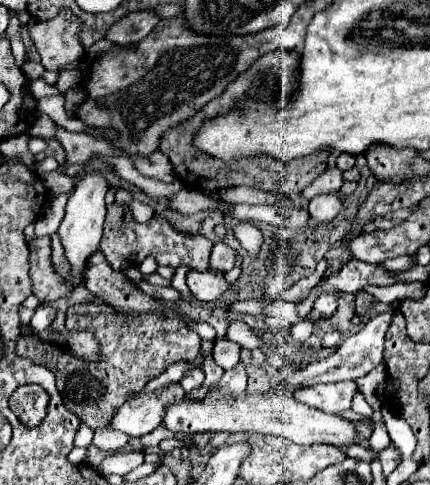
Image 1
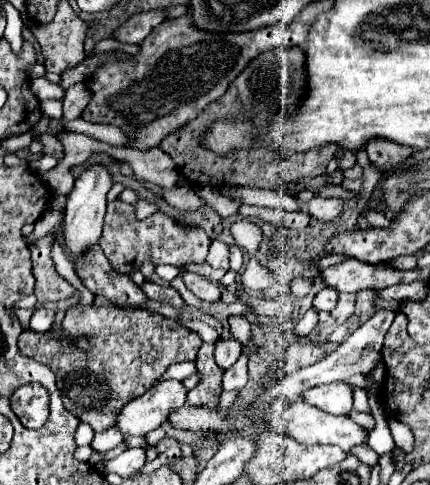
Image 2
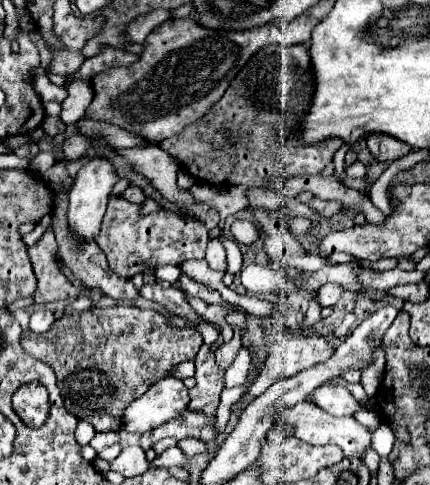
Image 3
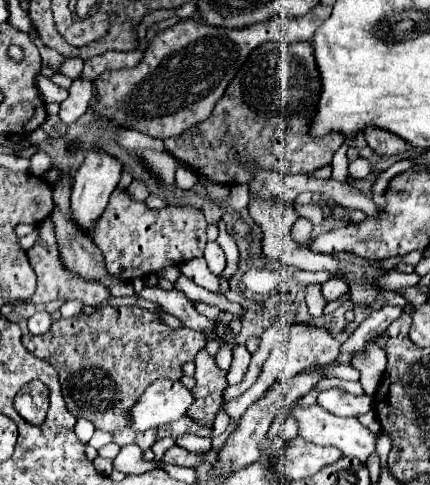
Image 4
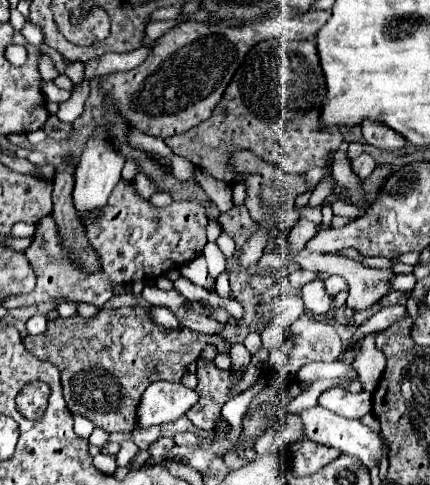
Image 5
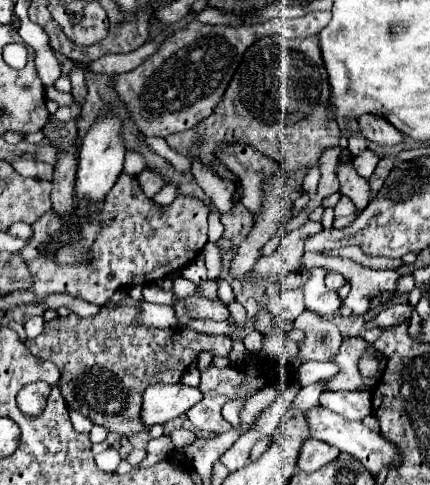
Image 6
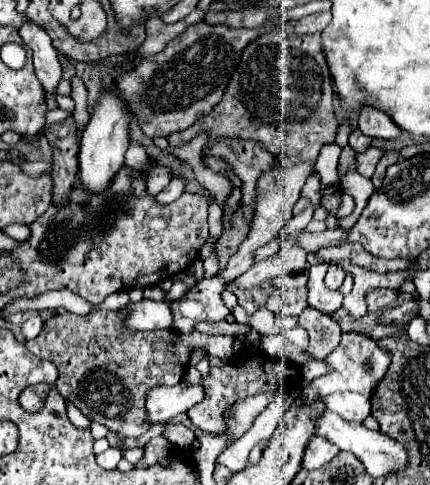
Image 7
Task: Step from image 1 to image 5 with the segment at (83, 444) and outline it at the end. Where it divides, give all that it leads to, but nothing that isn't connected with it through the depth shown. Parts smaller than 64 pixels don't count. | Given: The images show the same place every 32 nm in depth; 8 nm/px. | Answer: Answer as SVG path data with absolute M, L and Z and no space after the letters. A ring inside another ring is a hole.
M74 414L74 432L80 434L80 438L90 438L94 430L94 424L88 418L82 418L80 414Z

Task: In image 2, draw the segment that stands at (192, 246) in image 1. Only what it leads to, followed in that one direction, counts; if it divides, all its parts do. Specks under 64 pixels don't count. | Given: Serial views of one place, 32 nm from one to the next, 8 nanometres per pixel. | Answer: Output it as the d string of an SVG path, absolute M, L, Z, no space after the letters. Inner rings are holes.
M114 200L108 204L104 232L100 238L100 248L104 250L110 266L120 272L128 274L132 270L140 270L144 260L152 260L154 264L170 264L170 266L184 266L184 264L204 264L206 254L210 248L210 238L202 228L186 228L168 218L162 212L152 214L146 220L138 220L134 216L134 206Z

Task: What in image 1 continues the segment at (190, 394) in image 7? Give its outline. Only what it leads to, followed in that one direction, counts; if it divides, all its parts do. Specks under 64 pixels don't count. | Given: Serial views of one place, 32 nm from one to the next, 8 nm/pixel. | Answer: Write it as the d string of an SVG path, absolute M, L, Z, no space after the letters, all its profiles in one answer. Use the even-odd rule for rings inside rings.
M178 382L170 384L162 390L142 394L140 398L134 398L134 400L122 404L120 408L116 408L108 428L124 432L134 438L144 436L162 424L164 408L172 400L180 400L182 396L184 396L184 390Z

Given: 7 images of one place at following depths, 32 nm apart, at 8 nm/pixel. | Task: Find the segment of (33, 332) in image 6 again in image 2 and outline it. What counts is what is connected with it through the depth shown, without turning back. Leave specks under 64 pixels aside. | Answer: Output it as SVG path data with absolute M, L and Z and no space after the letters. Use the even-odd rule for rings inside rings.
M38 308L34 310L34 316L30 320L30 330L34 332L46 332L54 322L54 310L48 308Z

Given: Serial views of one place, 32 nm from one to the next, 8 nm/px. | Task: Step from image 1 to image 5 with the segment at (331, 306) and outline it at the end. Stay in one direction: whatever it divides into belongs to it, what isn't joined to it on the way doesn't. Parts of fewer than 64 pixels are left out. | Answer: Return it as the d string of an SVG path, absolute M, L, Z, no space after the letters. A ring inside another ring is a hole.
M330 276L330 278L324 282L324 290L326 290L328 296L336 296L338 292L342 292L342 290L346 290L346 288L348 288L348 284L346 284L346 280L344 280L342 276Z

